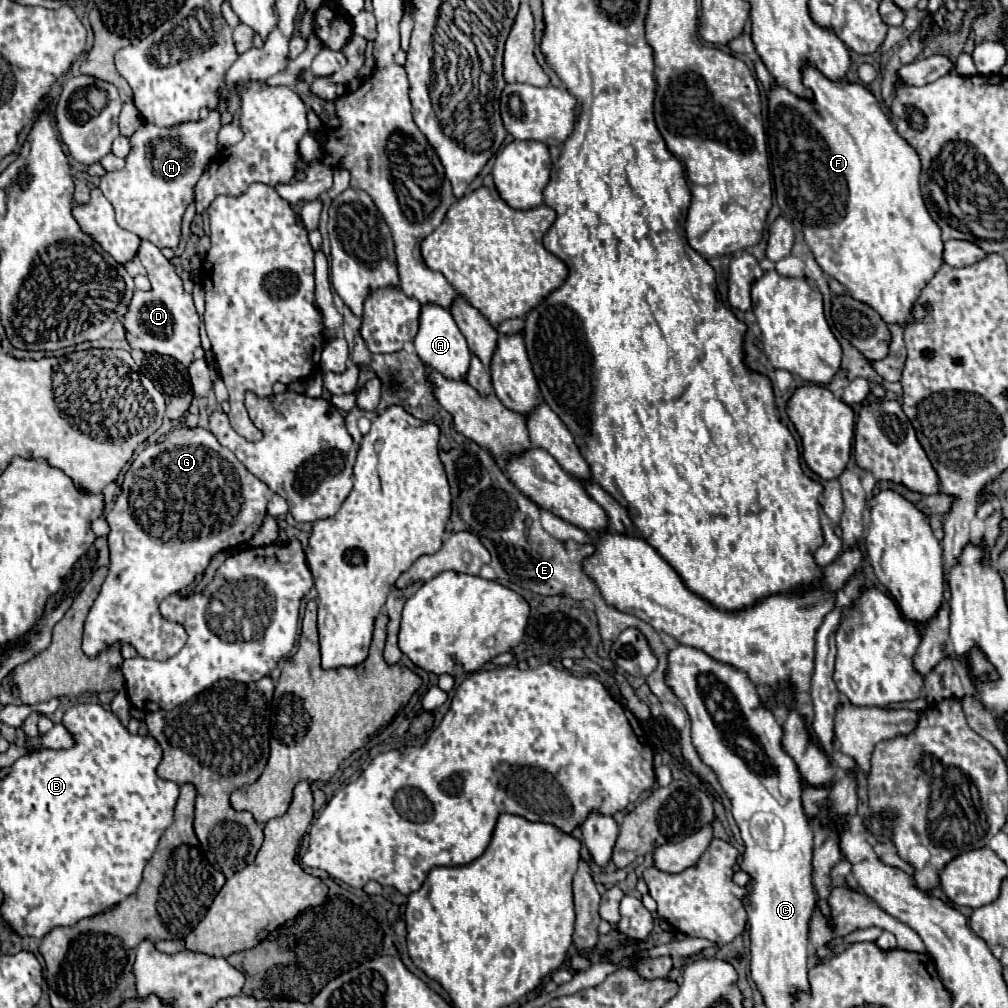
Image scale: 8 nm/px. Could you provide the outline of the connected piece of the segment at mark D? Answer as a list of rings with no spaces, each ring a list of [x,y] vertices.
[[[147,239],[141,241],[137,257],[147,269],[147,277],[151,281],[151,291],[135,291],[129,303],[129,309],[123,317],[125,341],[131,349],[141,349],[147,353],[169,355],[183,365],[193,361],[193,351],[199,347],[199,315],[193,307],[191,295],[183,289],[179,275],[175,273],[169,259],[163,257],[161,249]]]

